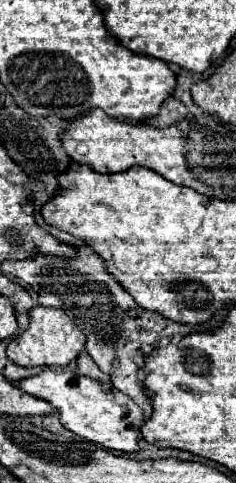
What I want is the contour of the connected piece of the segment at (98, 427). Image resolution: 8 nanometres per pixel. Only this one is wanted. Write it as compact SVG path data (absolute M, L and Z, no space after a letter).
M45 369L37 375L21 379L17 385L29 395L49 401L51 407L59 411L61 425L77 433L79 437L103 449L137 451L139 429L143 425L143 411L111 383L99 383L71 369Z

